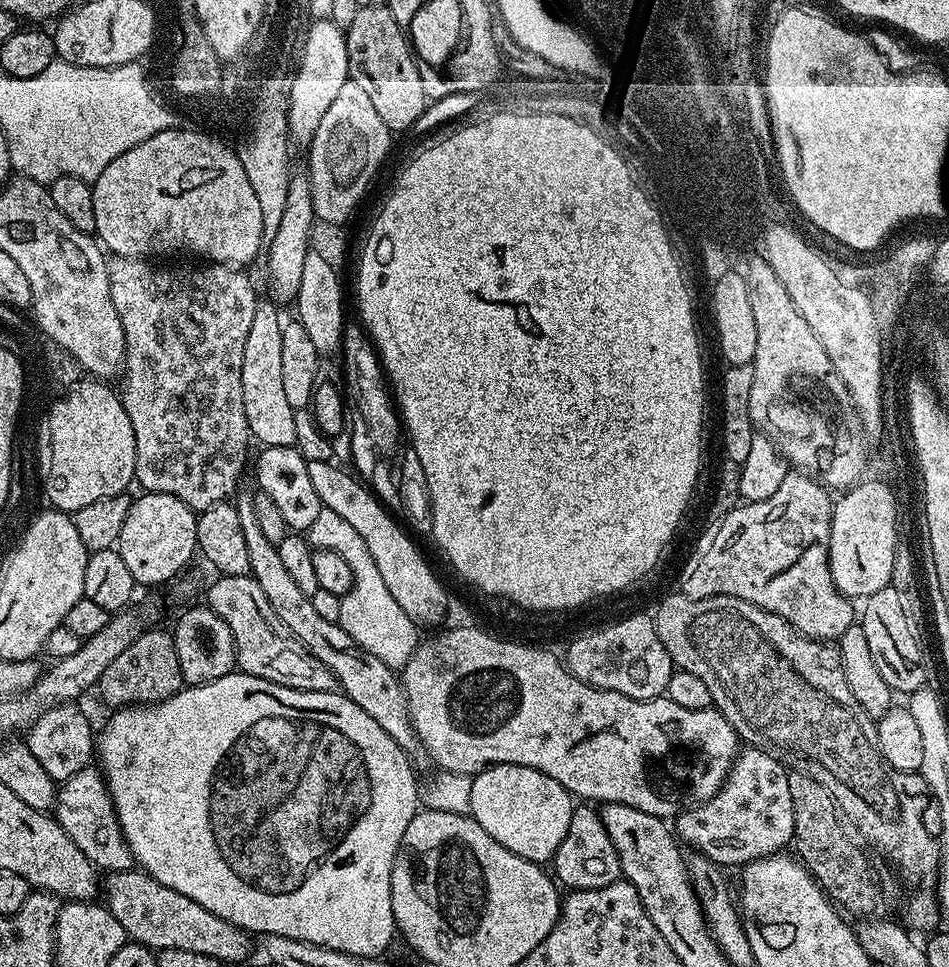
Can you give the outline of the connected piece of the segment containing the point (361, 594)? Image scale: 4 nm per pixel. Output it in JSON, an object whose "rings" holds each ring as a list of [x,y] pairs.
{"rings":[[[321,507],[318,518],[314,518],[314,526],[308,528],[306,539],[313,549],[325,548],[342,554],[342,558],[346,558],[346,563],[354,574],[350,590],[340,597],[340,628],[346,630],[346,634],[350,634],[350,638],[359,648],[374,654],[374,658],[386,662],[386,666],[394,670],[403,670],[416,649],[418,627],[416,622],[406,616],[398,603],[394,602],[394,597],[382,579],[369,547],[362,542],[361,535],[341,515]]]}

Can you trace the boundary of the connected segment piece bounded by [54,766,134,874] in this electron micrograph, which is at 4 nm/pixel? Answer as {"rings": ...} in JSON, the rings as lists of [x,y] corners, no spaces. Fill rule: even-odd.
{"rings":[[[99,767],[78,770],[78,774],[57,787],[54,819],[66,834],[70,834],[70,842],[74,842],[74,846],[78,846],[78,850],[82,850],[101,873],[126,872],[133,867],[132,851],[120,829],[108,784]]]}

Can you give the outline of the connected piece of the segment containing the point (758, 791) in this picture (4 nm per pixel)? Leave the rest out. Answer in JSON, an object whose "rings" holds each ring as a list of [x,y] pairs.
{"rings":[[[755,746],[745,749],[732,763],[718,794],[704,804],[681,811],[674,820],[674,832],[681,843],[721,866],[743,866],[751,860],[783,853],[787,849],[784,847],[787,844],[789,847],[794,840],[794,802],[790,798],[789,769],[771,751]]]}

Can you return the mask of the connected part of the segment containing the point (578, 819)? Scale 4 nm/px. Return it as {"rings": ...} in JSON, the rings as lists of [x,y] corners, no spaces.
{"rings":[[[573,807],[566,838],[562,838],[562,846],[558,846],[550,864],[556,867],[555,879],[568,890],[594,890],[610,886],[615,880],[621,879],[614,842],[610,842],[610,834],[606,832],[606,826],[602,826],[602,818],[595,807]]]}

